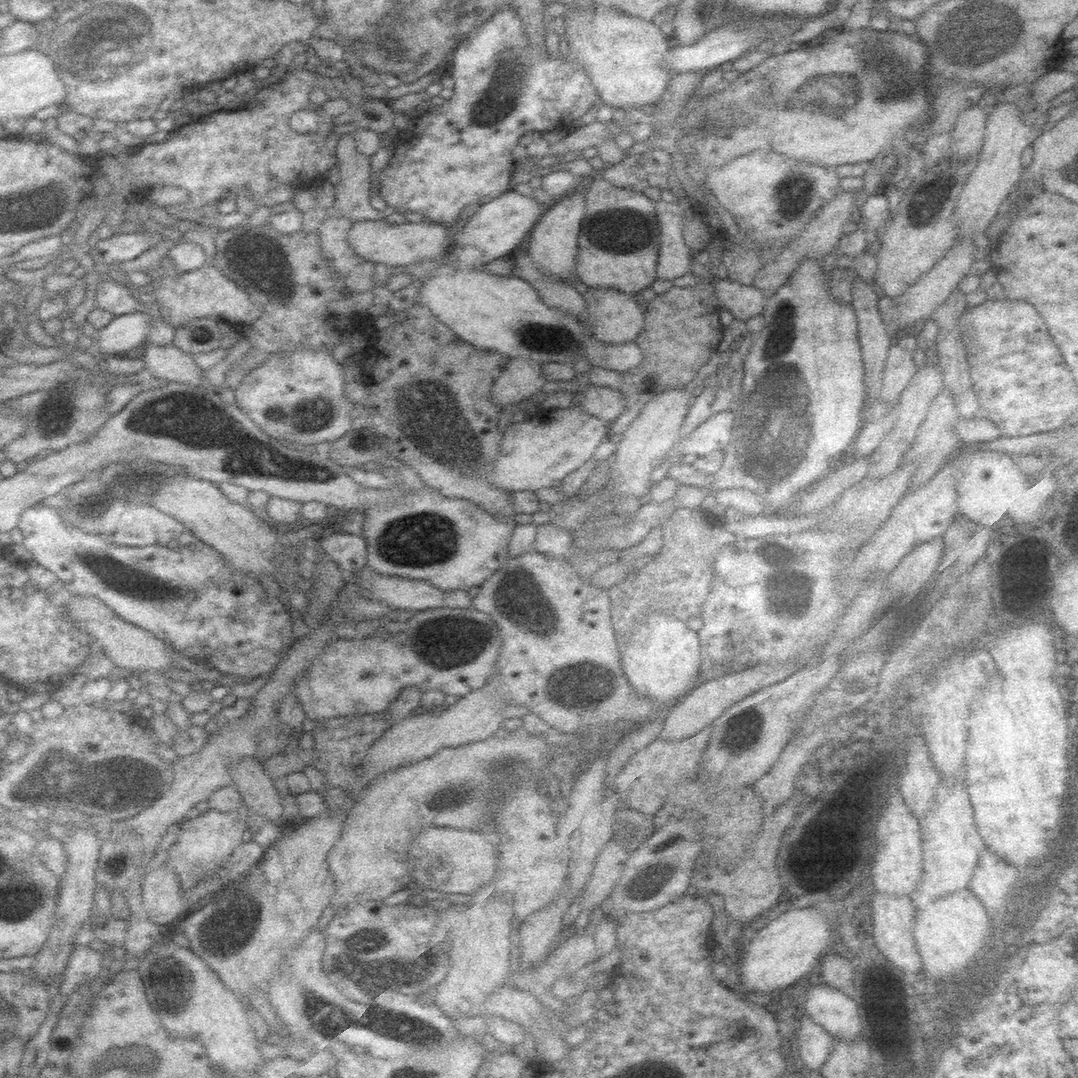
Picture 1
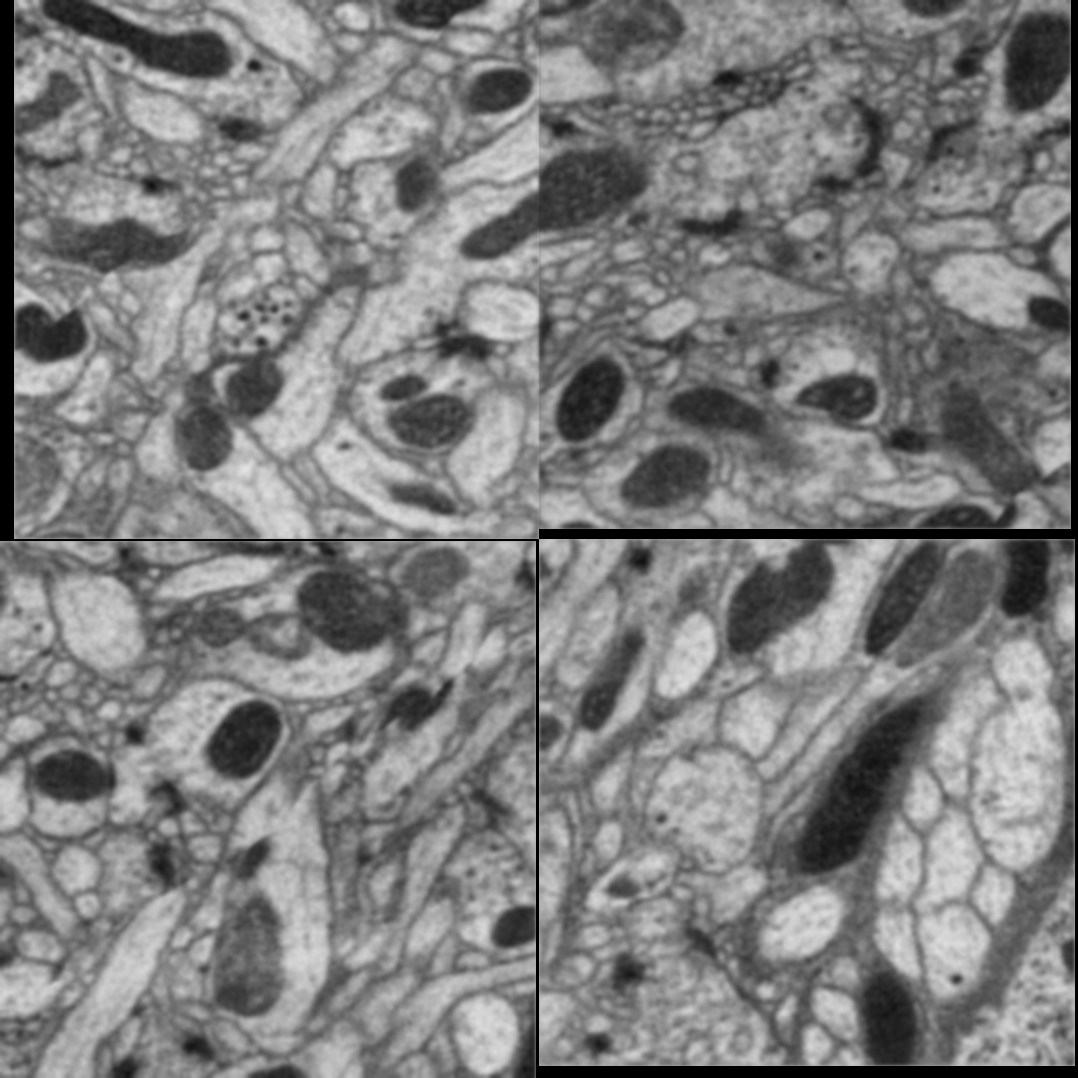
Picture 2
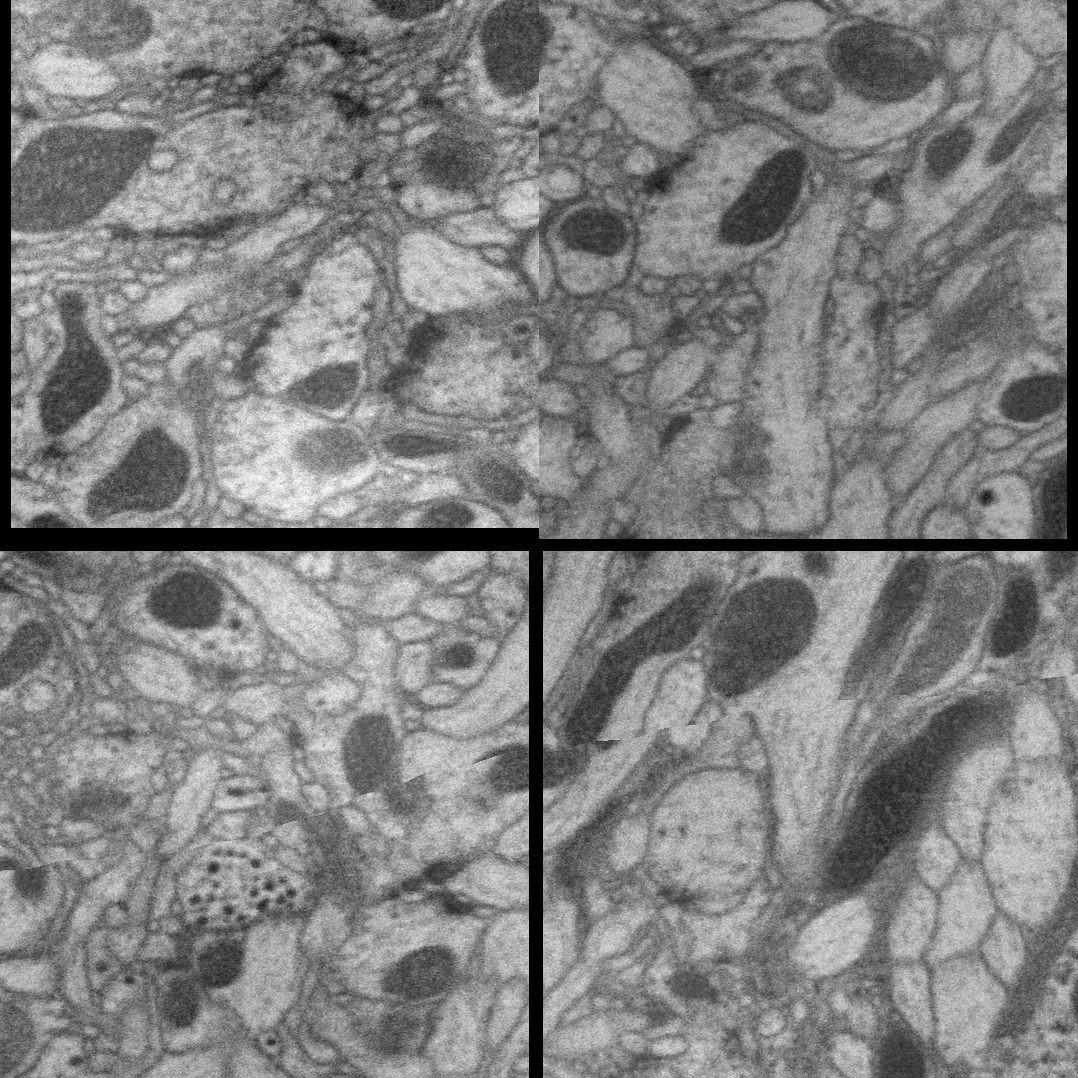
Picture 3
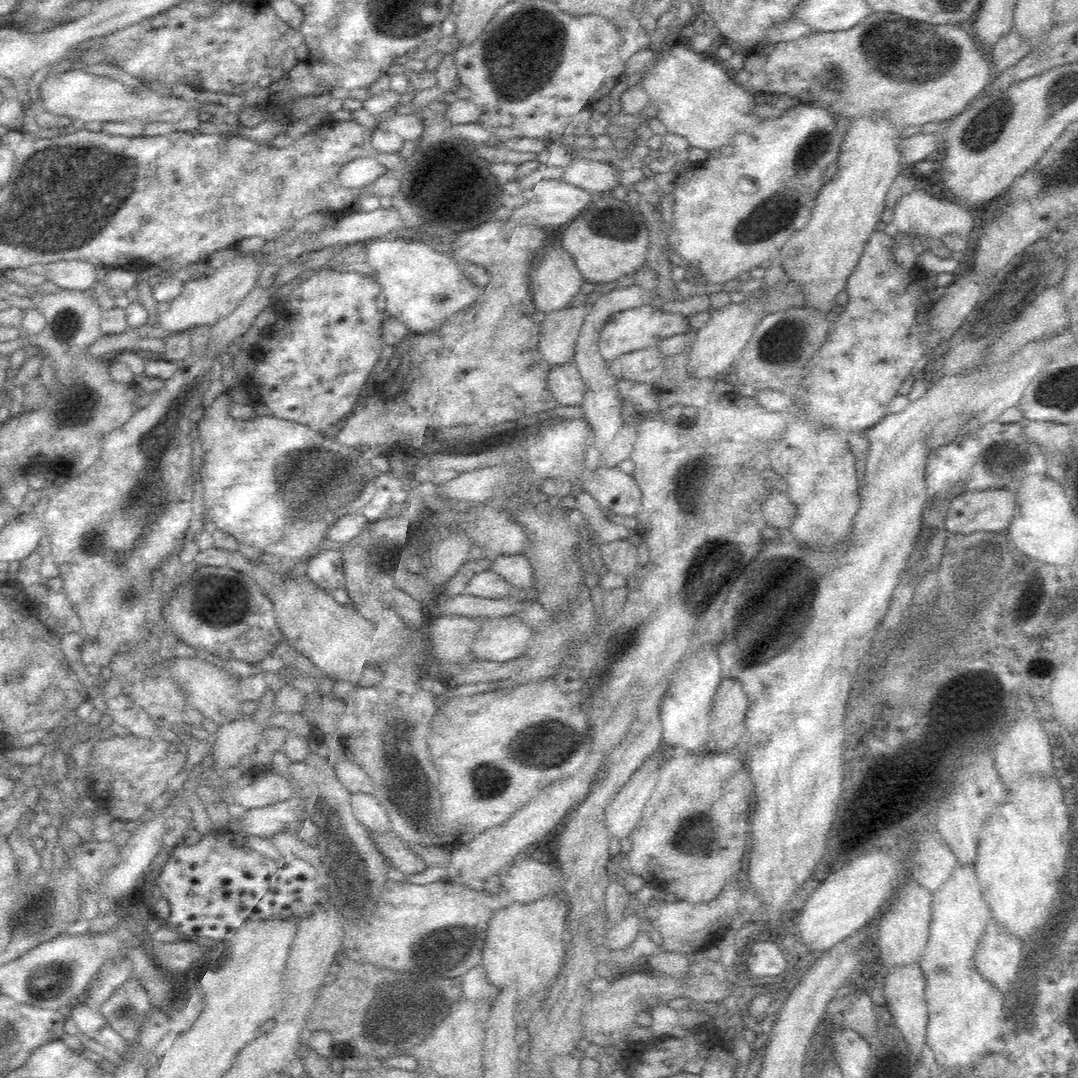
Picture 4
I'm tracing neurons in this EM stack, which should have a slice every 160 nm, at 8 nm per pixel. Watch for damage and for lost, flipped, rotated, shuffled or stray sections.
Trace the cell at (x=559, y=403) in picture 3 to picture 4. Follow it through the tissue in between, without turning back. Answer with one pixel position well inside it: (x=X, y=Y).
(x=564, y=382)

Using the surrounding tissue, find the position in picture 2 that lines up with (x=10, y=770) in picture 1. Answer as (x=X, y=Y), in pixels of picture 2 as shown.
(x=23, y=231)

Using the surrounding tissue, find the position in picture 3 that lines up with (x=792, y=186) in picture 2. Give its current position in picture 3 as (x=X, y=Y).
(x=270, y=180)

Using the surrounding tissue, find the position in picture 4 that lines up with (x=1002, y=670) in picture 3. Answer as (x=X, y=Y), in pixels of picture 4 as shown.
(x=1014, y=646)

